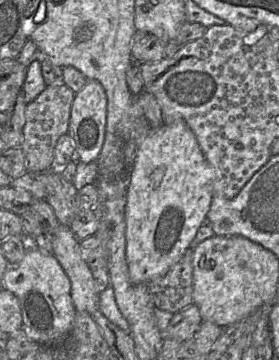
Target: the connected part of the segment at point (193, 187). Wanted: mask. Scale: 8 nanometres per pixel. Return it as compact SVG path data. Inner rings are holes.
M183 120L151 128L137 150L127 188L126 261L133 283L148 284L185 253L210 209L212 185L213 170Z

